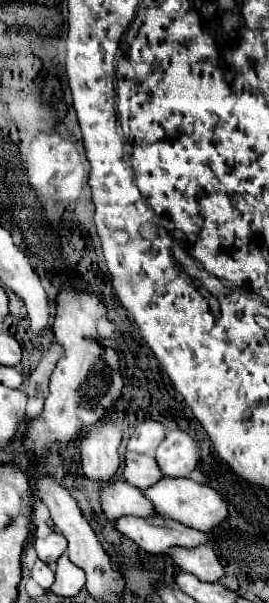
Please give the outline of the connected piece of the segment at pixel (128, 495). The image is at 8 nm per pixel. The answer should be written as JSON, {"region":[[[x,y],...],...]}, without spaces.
{"region":[[[122,480],[104,484],[100,492],[100,506],[108,520],[116,520],[120,516],[148,518],[154,514],[154,508],[150,506],[150,500],[144,498],[142,490]]]}

